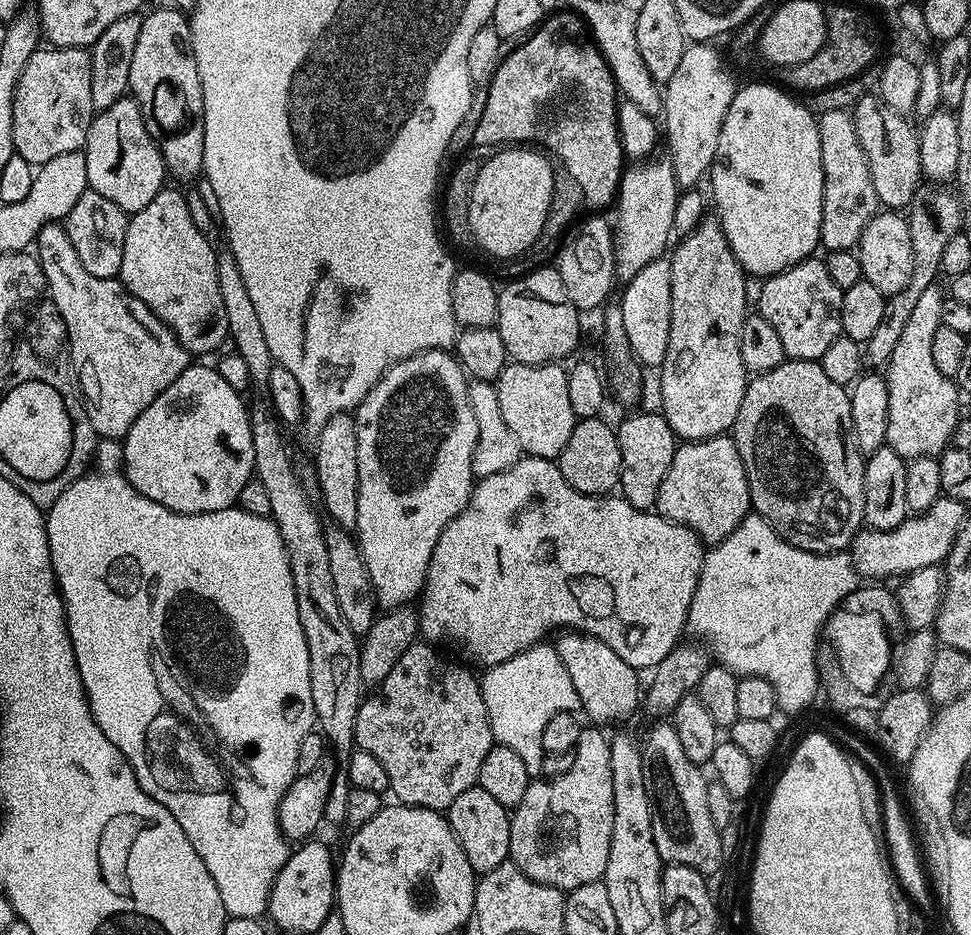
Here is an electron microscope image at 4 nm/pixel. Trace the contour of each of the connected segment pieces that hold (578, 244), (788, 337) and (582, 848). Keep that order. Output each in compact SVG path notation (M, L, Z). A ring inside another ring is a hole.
M589 215L589 220L581 219L568 228L554 264L562 278L562 286L566 286L566 294L570 294L570 302L574 302L574 306L584 314L598 307L611 294L612 284L617 283L614 228L600 216L603 215Z
M809 258L801 260L793 268L787 268L777 276L769 276L762 286L762 298L758 305L759 315L774 326L778 338L782 342L782 350L789 360L815 360L821 361L830 344L838 339L842 333L840 330L840 315L842 314L842 298L844 289L834 286L834 278L826 270L823 259Z
M596 726L581 727L580 737L574 749L574 766L570 766L570 770L566 770L566 774L561 776L554 776L551 779L533 779L528 785L526 794L522 794L522 802L518 802L510 812L512 821L510 822L510 850L508 855L512 863L518 866L518 870L522 870L522 874L526 874L526 878L534 878L534 882L542 882L559 888L565 894L572 892L578 886L586 886L586 882L603 881L606 858L610 858L610 834L614 834L614 778L610 772L609 737L603 736L600 732L603 731Z

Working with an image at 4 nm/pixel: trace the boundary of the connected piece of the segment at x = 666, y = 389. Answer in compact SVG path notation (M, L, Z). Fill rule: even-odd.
M705 218L692 232L683 237L680 245L670 252L672 261L672 309L670 310L670 346L666 346L666 358L658 369L660 375L660 404L666 422L681 441L708 440L711 436L725 435L736 423L738 406L748 389L750 373L742 362L742 350L738 338L742 334L742 322L749 315L746 302L746 275L734 258L726 242L726 234L720 221Z

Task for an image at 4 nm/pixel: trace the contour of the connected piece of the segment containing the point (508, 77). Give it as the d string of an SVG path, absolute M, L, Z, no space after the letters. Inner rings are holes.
M571 10L563 11L564 12L557 11L555 14L552 14L557 14L557 16L549 15L527 39L517 43L520 45L518 45L509 56L507 53L507 55L501 59L498 70L494 74L490 86L486 89L486 106L482 110L482 118L478 122L475 143L477 145L500 144L496 146L528 146L533 143L531 140L537 140L537 142L541 144L539 147L541 149L549 148L549 150L544 150L551 153L557 161L567 161L568 168L572 169L573 176L576 176L576 179L580 180L580 184L584 184L584 188L588 188L588 196L592 196L592 204L598 205L600 210L604 210L617 199L620 177L626 167L626 157L624 155L623 146L620 143L619 128L616 125L616 109L618 105L616 79L612 77L612 71L609 70L603 54L600 53L600 49L596 47L595 43L587 42L588 44L583 44L583 42L576 37L580 32L580 28L582 32L582 24L576 13Z

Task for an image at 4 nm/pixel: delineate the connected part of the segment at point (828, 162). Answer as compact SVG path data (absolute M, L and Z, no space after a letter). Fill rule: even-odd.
M830 110L819 113L816 125L822 146L824 171L820 242L828 252L847 252L859 245L862 230L866 230L866 222L870 222L870 218L878 211L874 182L870 178L866 154L854 130L851 111Z

